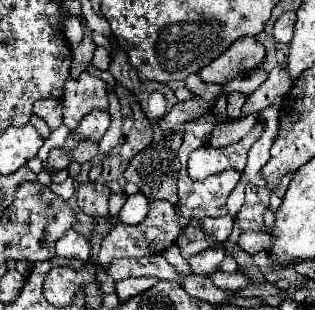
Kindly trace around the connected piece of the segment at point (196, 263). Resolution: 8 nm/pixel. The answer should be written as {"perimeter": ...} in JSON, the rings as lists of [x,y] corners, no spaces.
{"perimeter":[[[215,244],[213,248],[207,248],[207,250],[203,250],[201,254],[193,256],[193,258],[189,260],[189,264],[191,264],[191,270],[193,270],[195,274],[211,276],[211,274],[215,274],[215,272],[219,270],[223,258],[225,258],[223,244]]]}

